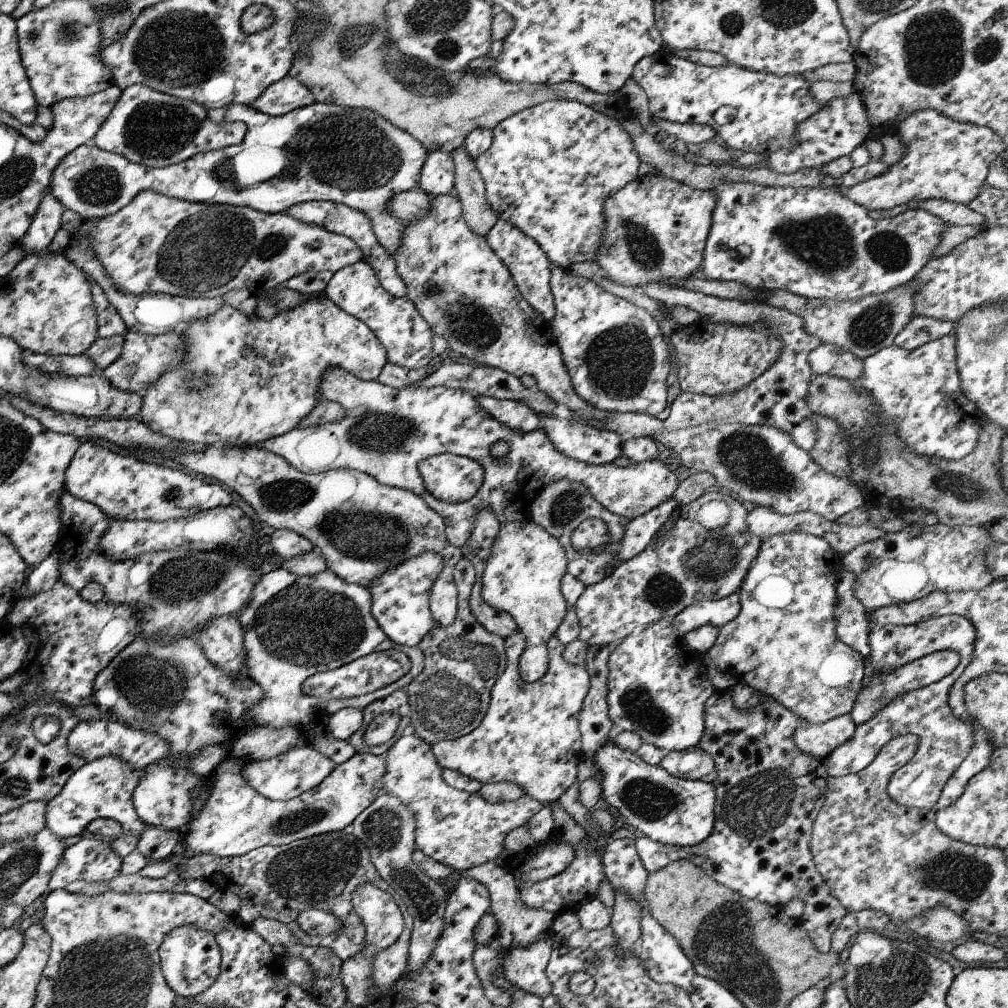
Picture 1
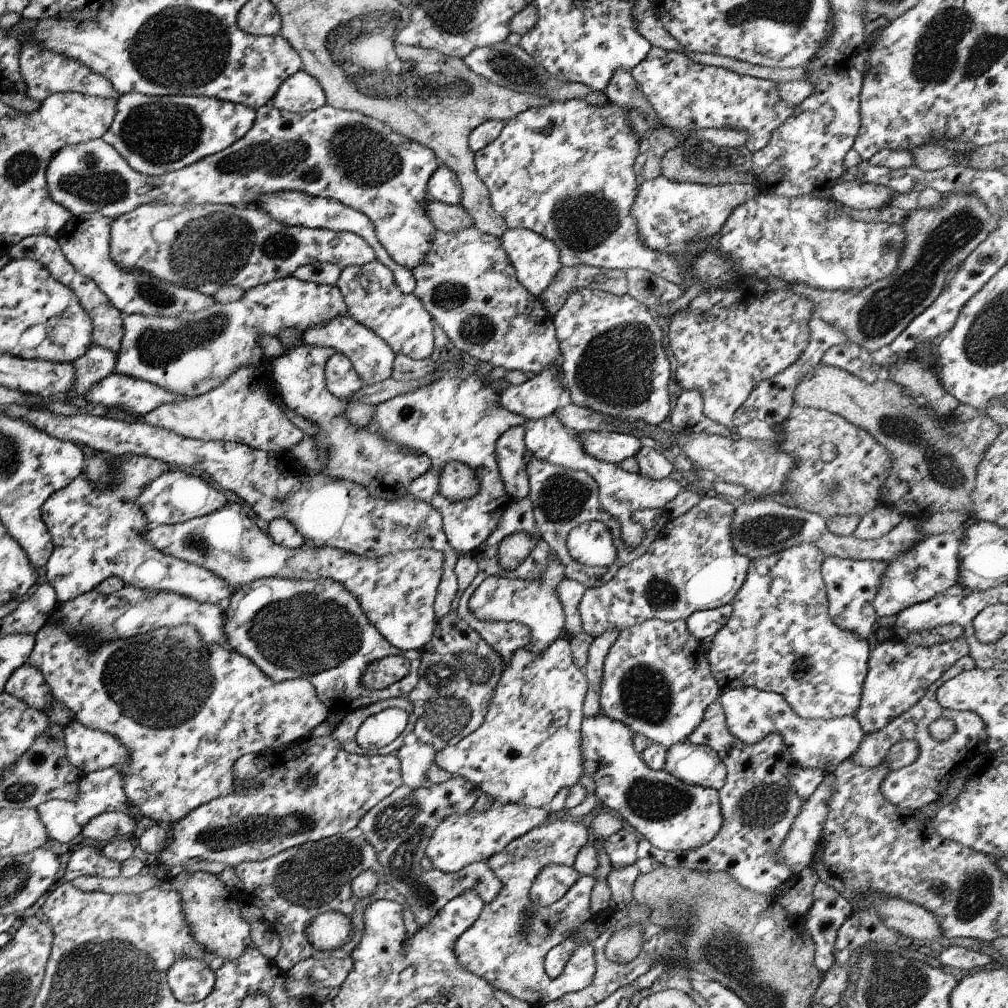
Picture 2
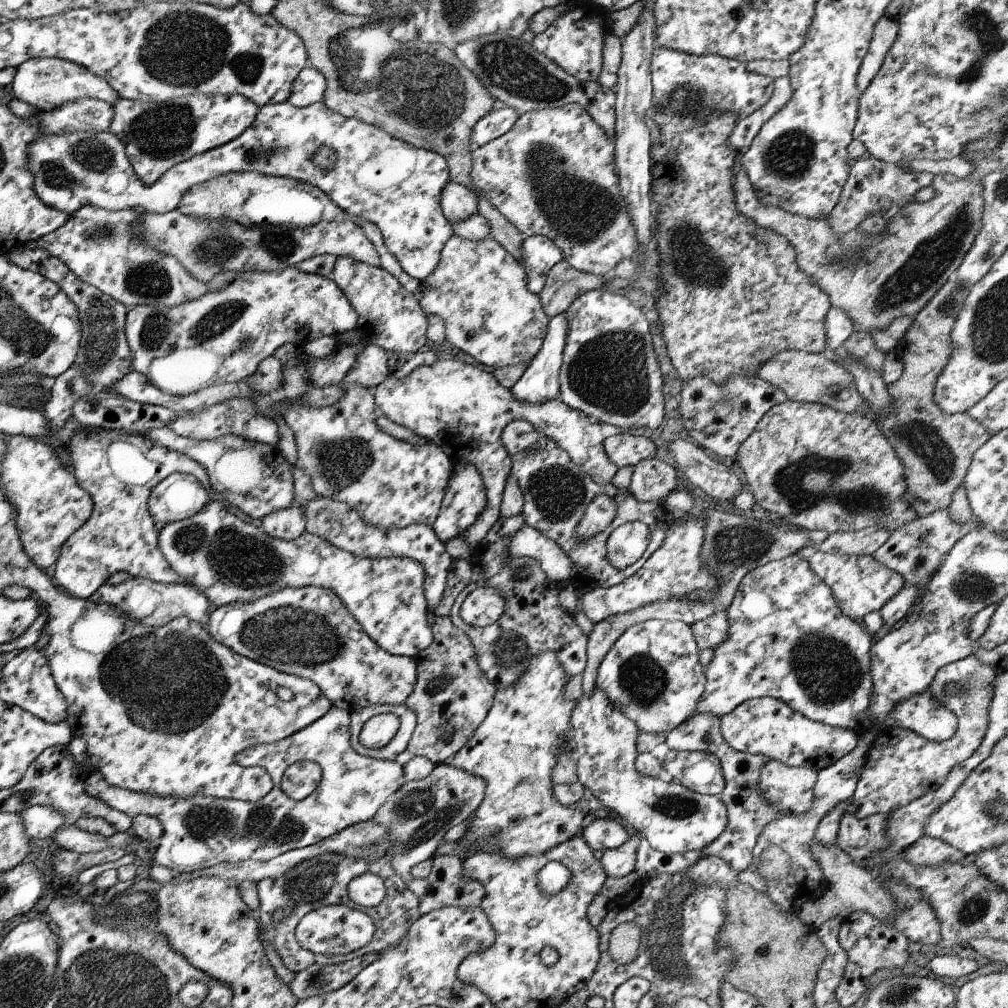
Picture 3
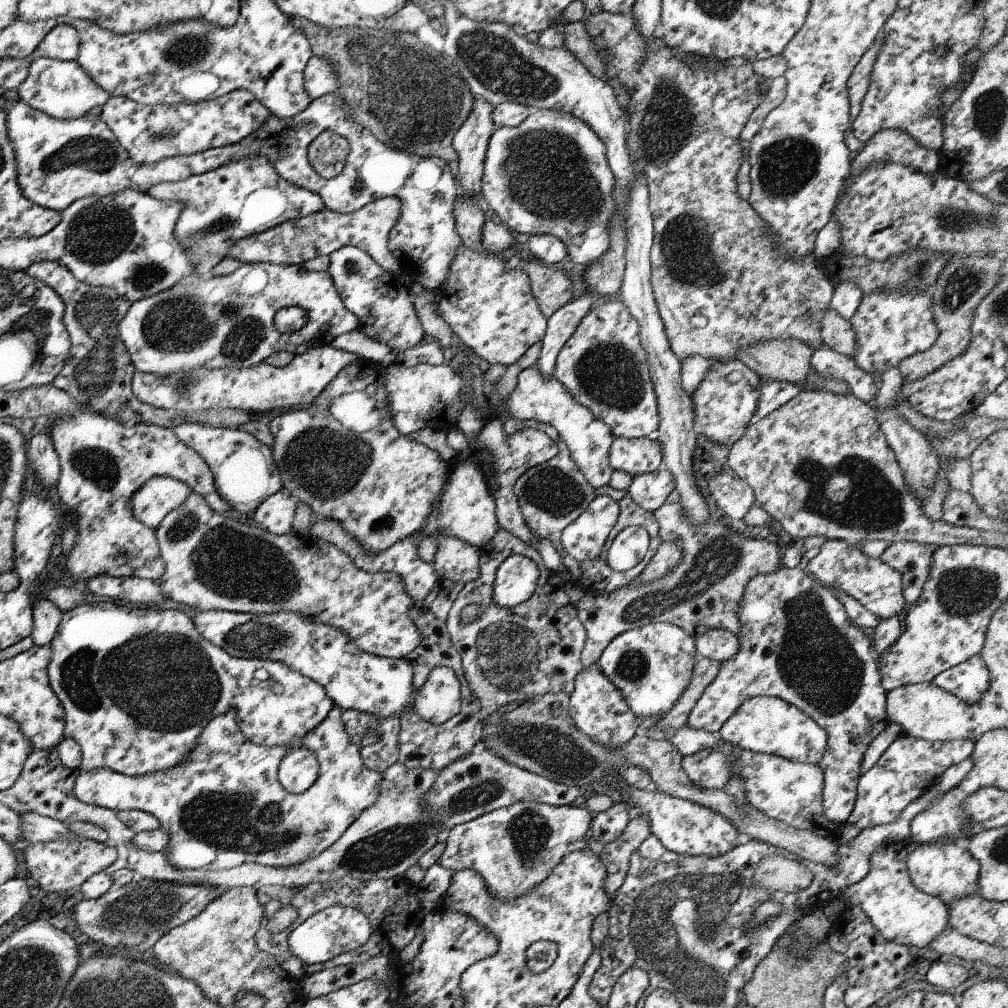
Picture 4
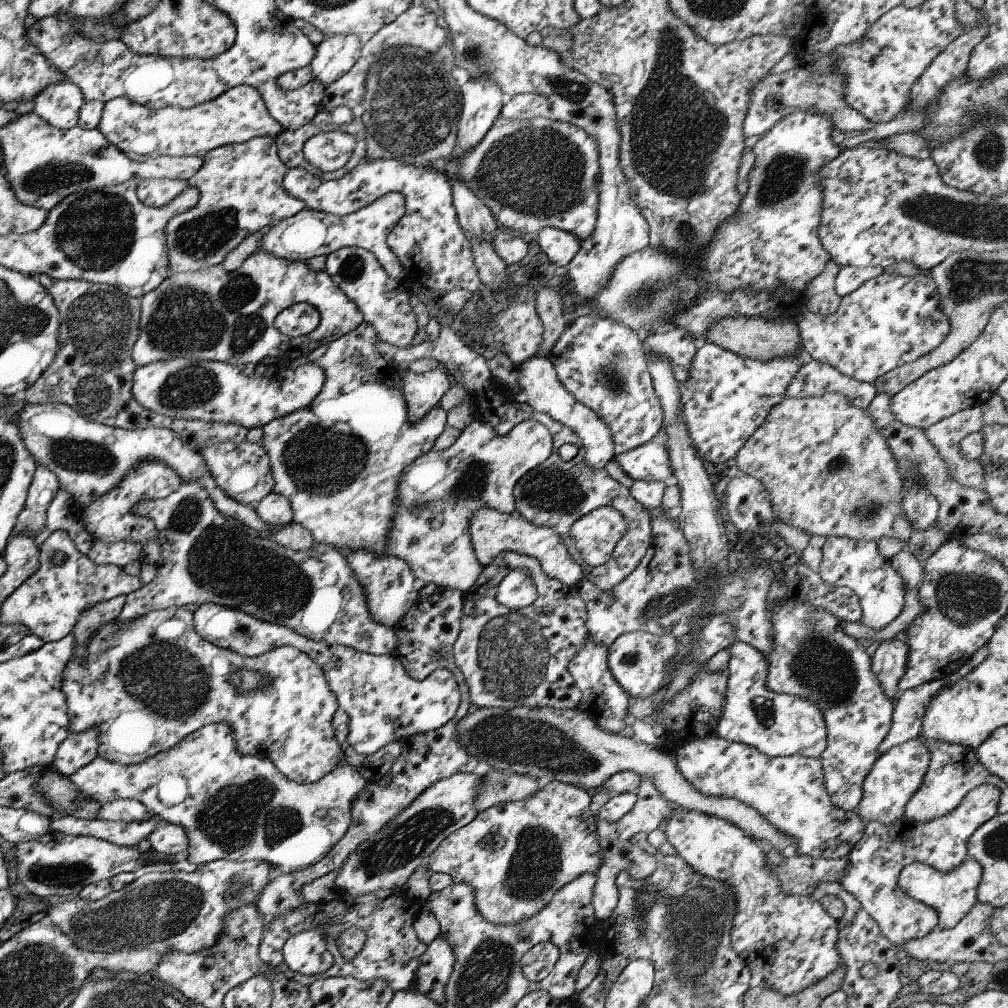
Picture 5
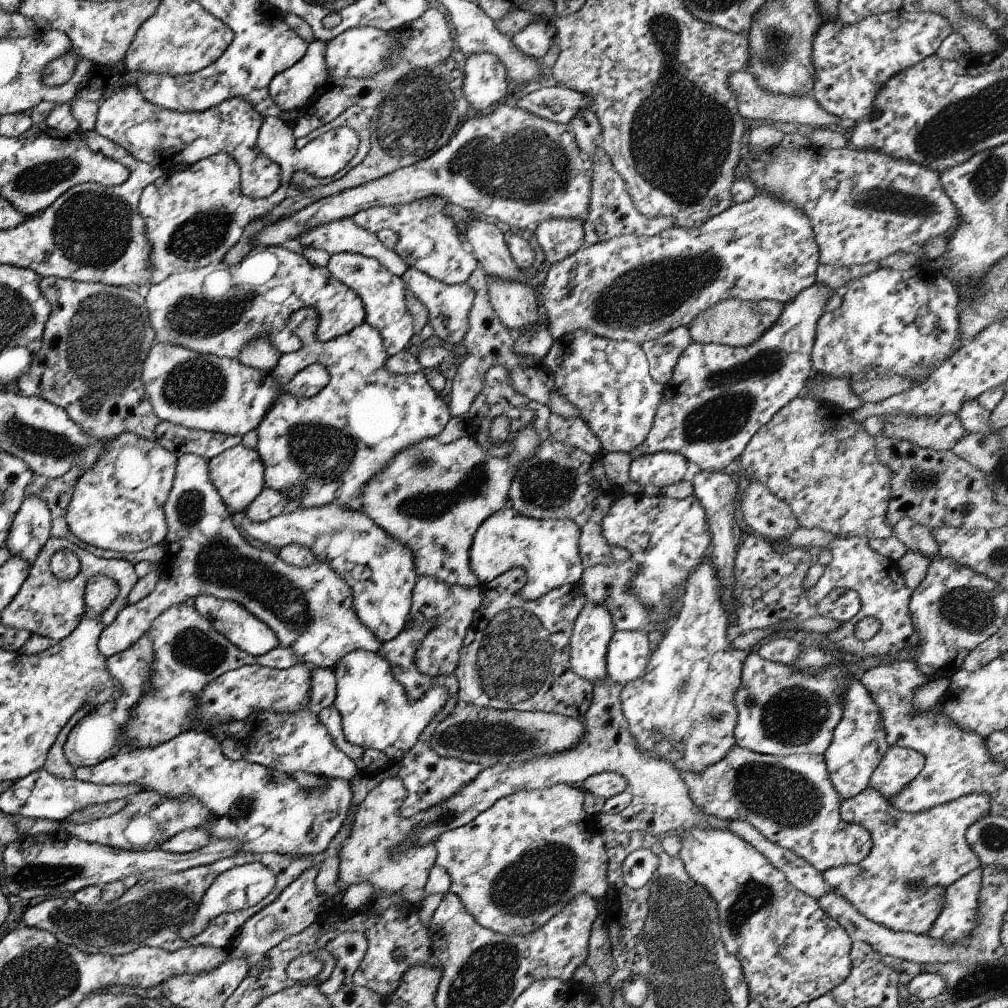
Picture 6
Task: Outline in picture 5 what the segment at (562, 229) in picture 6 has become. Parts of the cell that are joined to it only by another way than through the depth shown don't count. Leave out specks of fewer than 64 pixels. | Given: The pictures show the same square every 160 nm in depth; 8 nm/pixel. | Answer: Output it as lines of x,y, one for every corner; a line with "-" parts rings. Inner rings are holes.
542,227
534,236
536,243
550,262
565,266
578,251
580,242
570,232
553,227

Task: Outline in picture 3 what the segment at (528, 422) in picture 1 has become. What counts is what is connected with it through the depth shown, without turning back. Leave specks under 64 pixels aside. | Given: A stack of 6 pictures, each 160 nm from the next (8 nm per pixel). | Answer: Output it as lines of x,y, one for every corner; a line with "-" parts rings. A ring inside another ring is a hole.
557,314
549,319
547,332
543,338
539,352
533,356
533,360
526,366
525,371
516,384
509,388
511,396
519,402
529,402
529,404
541,404
559,395
559,370
562,364
562,351
565,347
565,336
567,336
567,322
565,314

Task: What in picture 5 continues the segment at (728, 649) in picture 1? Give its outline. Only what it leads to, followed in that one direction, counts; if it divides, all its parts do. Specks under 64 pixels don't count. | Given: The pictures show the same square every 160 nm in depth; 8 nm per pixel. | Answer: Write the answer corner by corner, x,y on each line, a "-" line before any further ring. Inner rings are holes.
784,598
782,604
774,604
769,608
770,620
773,629
773,644
772,649
766,653
764,656
767,661
767,676
766,676
766,687
773,691
774,693
785,693
788,695
793,695
801,698
808,698
813,704
816,704
817,708
820,710
823,715
823,720
825,723
826,730
826,747
824,751
821,752
819,760
822,764
822,773
824,776
824,785
827,791
827,794
830,796
831,802
838,806
844,811
853,811
856,806
859,804
861,795
862,795
862,782
867,773
870,771
872,764
877,760
878,757
878,744
884,739
884,736
887,734
887,731
890,727
891,713
893,708
893,702
891,702
887,697
884,691
881,688
881,685
877,682
876,676
871,672
870,669
870,656
865,652
864,647
861,644
857,644
857,640
849,637
841,631
841,620
829,613
826,613
821,609
814,609
809,603
797,603
793,599

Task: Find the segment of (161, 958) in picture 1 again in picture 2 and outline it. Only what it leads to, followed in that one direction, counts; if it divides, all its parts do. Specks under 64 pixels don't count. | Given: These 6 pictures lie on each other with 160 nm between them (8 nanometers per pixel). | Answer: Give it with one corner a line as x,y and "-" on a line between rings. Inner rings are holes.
181,958
169,966
165,972
165,982
177,1001
195,1003
213,990
214,973
197,958

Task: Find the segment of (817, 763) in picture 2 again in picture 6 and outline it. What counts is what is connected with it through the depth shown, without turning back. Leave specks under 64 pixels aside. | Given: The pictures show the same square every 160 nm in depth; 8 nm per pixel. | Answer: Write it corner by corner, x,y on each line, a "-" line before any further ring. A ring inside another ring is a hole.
751,651
743,661
740,683
733,695
737,713
733,729
735,746
754,753
786,757
807,753
823,755
832,739
833,729
842,715
842,691
854,678
845,665
831,665
818,673
806,673
775,661
763,660
757,651

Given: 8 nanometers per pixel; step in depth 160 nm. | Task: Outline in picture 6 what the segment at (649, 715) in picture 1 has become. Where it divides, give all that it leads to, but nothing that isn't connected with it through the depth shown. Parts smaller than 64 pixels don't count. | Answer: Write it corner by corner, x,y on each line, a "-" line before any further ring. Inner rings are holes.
614,631
605,651
606,678
624,686
644,673
651,650
647,634
639,631

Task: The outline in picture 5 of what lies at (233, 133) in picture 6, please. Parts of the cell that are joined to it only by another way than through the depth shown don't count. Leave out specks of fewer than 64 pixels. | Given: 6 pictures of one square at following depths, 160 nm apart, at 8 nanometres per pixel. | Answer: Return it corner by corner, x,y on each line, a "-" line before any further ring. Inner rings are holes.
239,85
227,89
223,94
216,96
213,100
194,106
190,109
180,109
166,106
160,109
143,106
125,97
117,97
104,102
101,116
96,128
109,144
116,146
127,158
142,160
149,156
158,157
167,155
170,157
203,157
210,150
223,145
232,145
245,142
253,137
263,135
278,135
283,128
276,120
272,120
271,115
265,108
261,95
247,85

